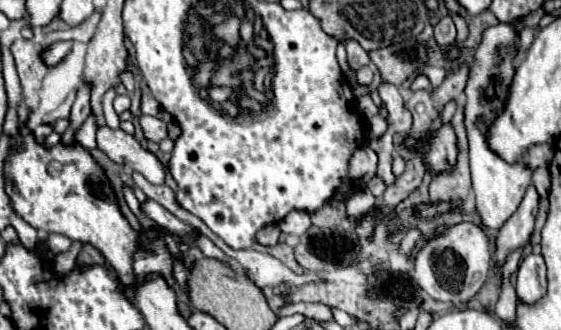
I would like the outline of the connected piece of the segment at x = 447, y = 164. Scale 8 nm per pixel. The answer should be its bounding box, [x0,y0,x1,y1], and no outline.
[405,123,457,175]

